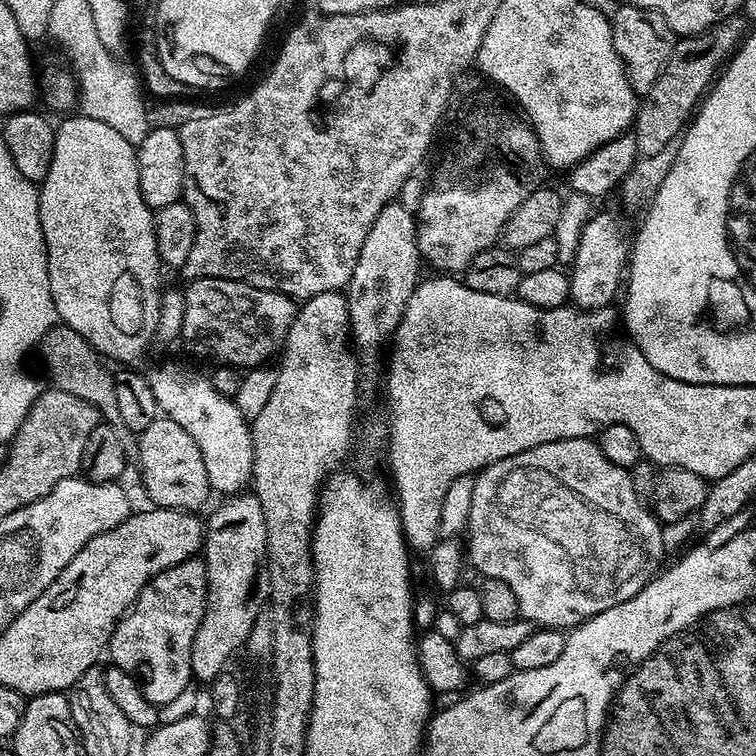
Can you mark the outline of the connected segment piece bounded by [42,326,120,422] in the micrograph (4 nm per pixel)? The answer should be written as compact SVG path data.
M57 326L44 337L43 348L45 362L56 367L52 372L51 381L55 387L59 388L61 392L69 392L90 402L90 406L97 408L105 421L119 421L118 397L114 395L116 377L111 371L108 373L107 366L109 367L109 365L91 344L88 344L72 328Z

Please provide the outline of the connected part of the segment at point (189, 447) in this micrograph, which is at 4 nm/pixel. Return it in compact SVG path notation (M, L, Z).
M157 418L146 426L144 432L139 433L140 440L140 464L144 478L144 490L148 494L151 502L157 508L172 508L174 511L195 513L198 508L207 502L208 496L212 492L212 487L206 474L206 462L202 458L202 450L198 450L198 442L190 438L190 434L178 422L167 418Z

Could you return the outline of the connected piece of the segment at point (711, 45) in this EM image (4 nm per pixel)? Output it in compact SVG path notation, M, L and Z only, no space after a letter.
M740 14L729 16L714 28L708 28L696 36L677 39L673 43L672 56L666 62L658 82L654 82L654 86L643 93L636 110L634 135L641 157L658 154L658 150L673 143L678 134L687 129L698 105L712 87L718 70L723 69L745 35L746 27L742 17Z

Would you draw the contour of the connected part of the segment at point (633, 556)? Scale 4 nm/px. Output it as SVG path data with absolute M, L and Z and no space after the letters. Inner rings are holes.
M595 439L559 440L558 442L546 442L542 446L534 446L510 458L502 458L498 462L489 464L475 477L466 529L466 537L468 536L466 556L467 559L468 556L472 559L472 564L481 572L481 577L501 580L506 582L506 586L510 586L510 590L514 590L514 598L518 598L520 616L523 619L531 620L533 625L542 628L571 630L582 621L602 614L602 610L610 610L610 606L619 604L621 600L629 600L640 595L641 590L648 587L648 583L661 571L660 563L664 560L663 531L665 532L665 529L657 520L656 513L636 492L629 469L614 466L614 462L610 462L610 458L602 454L600 445Z

